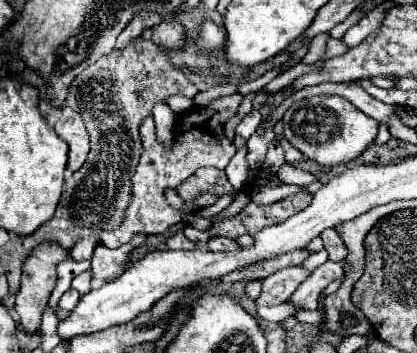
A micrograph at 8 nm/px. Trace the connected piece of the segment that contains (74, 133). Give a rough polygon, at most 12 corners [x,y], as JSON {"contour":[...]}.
{"contour":[[63,107],[55,131],[69,145],[67,167],[77,171],[89,153],[81,115]]}

